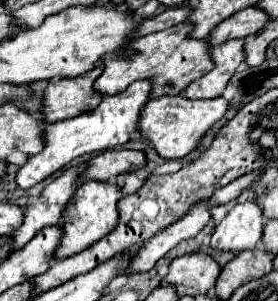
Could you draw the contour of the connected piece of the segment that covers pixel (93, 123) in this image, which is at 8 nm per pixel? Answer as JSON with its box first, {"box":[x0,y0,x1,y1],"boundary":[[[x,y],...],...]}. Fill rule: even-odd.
{"box":[16,80,152,188],"boundary":[[[138,80],[138,82],[132,82],[124,92],[106,96],[98,108],[94,108],[86,114],[80,114],[70,120],[46,124],[46,128],[44,128],[46,148],[40,154],[30,156],[28,162],[18,170],[18,174],[16,174],[18,186],[30,188],[30,186],[42,182],[44,178],[48,178],[50,174],[62,170],[66,164],[70,164],[72,160],[76,160],[80,156],[88,156],[94,152],[102,152],[102,150],[110,150],[110,148],[126,144],[138,132],[140,112],[146,106],[146,102],[150,100],[150,92],[152,92],[152,82]]]}

